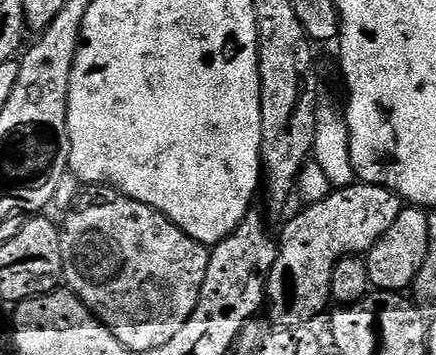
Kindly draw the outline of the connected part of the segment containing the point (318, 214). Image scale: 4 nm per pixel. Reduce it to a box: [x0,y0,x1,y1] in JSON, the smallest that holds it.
[266,183,403,327]

